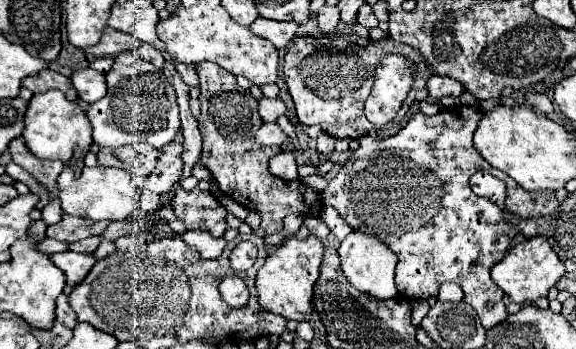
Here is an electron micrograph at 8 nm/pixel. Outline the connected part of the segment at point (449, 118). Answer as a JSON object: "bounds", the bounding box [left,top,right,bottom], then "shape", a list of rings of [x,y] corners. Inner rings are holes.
{"bounds":[320,107,560,329],"shape":[[[472,107],[446,109],[432,117],[424,113],[416,113],[392,137],[376,139],[372,135],[364,135],[362,139],[358,139],[358,149],[352,153],[346,165],[328,181],[328,187],[320,193],[320,199],[324,205],[332,205],[354,231],[362,231],[366,235],[378,237],[398,255],[396,287],[400,295],[408,299],[428,299],[432,295],[438,295],[438,287],[444,281],[454,281],[462,287],[464,301],[472,305],[480,315],[484,329],[490,329],[508,317],[508,311],[502,305],[504,291],[496,287],[494,281],[490,279],[490,269],[496,261],[504,257],[512,237],[518,231],[504,221],[504,211],[496,203],[480,197],[476,201],[476,195],[468,185],[468,179],[476,171],[494,173],[498,179],[506,183],[508,189],[506,209],[522,219],[550,215],[552,211],[558,209],[560,203],[554,193],[524,193],[524,189],[520,189],[520,185],[516,185],[512,177],[504,177],[504,173],[492,169],[480,157],[480,153],[476,153],[472,145],[472,135],[476,131],[480,117],[482,111]],[[488,301],[494,303],[492,309],[486,309]]]}

